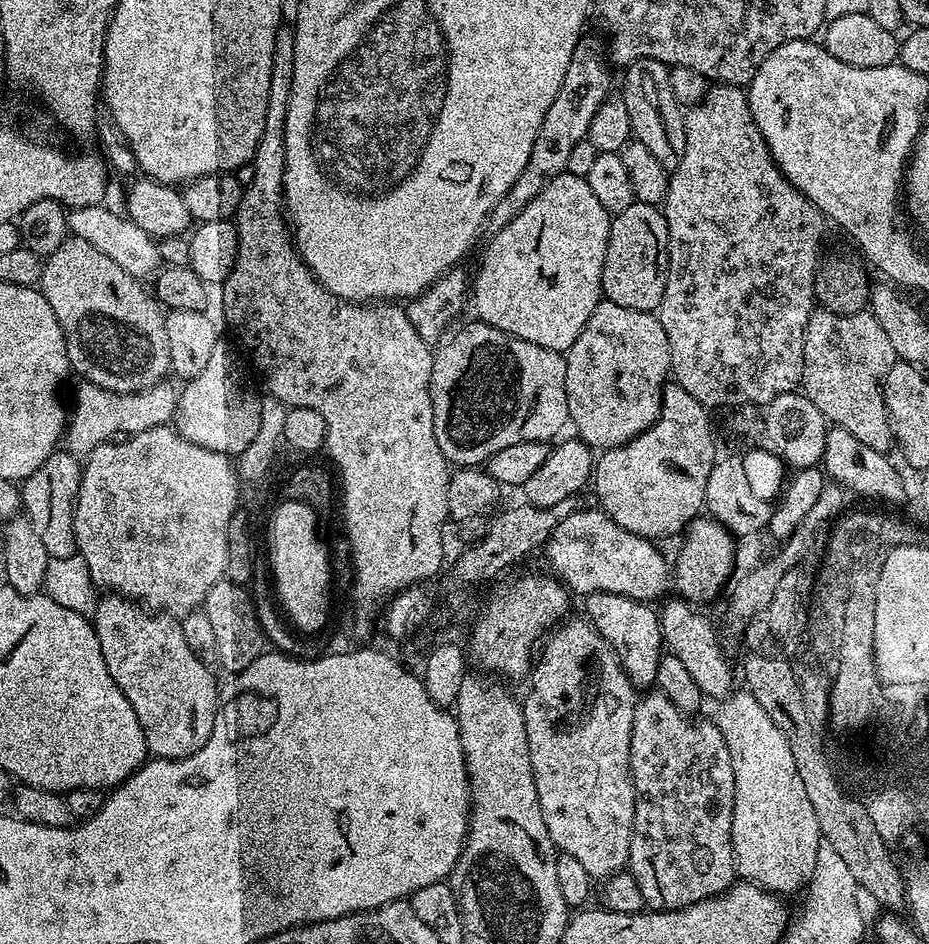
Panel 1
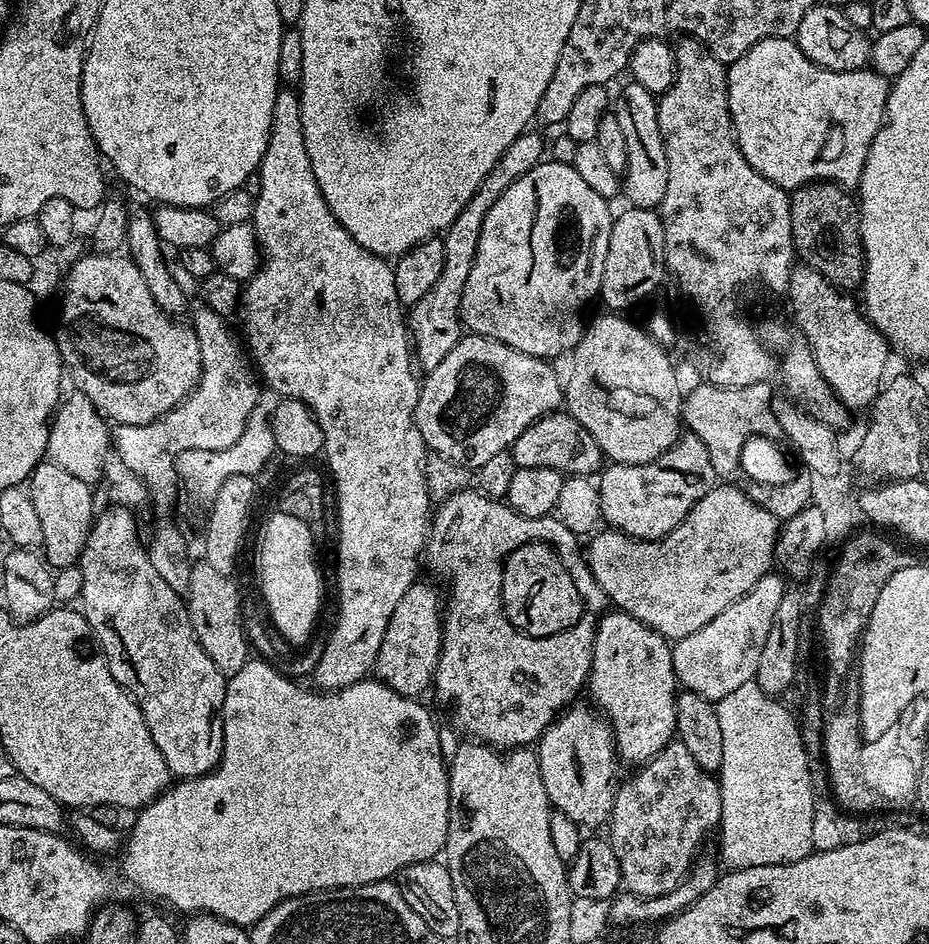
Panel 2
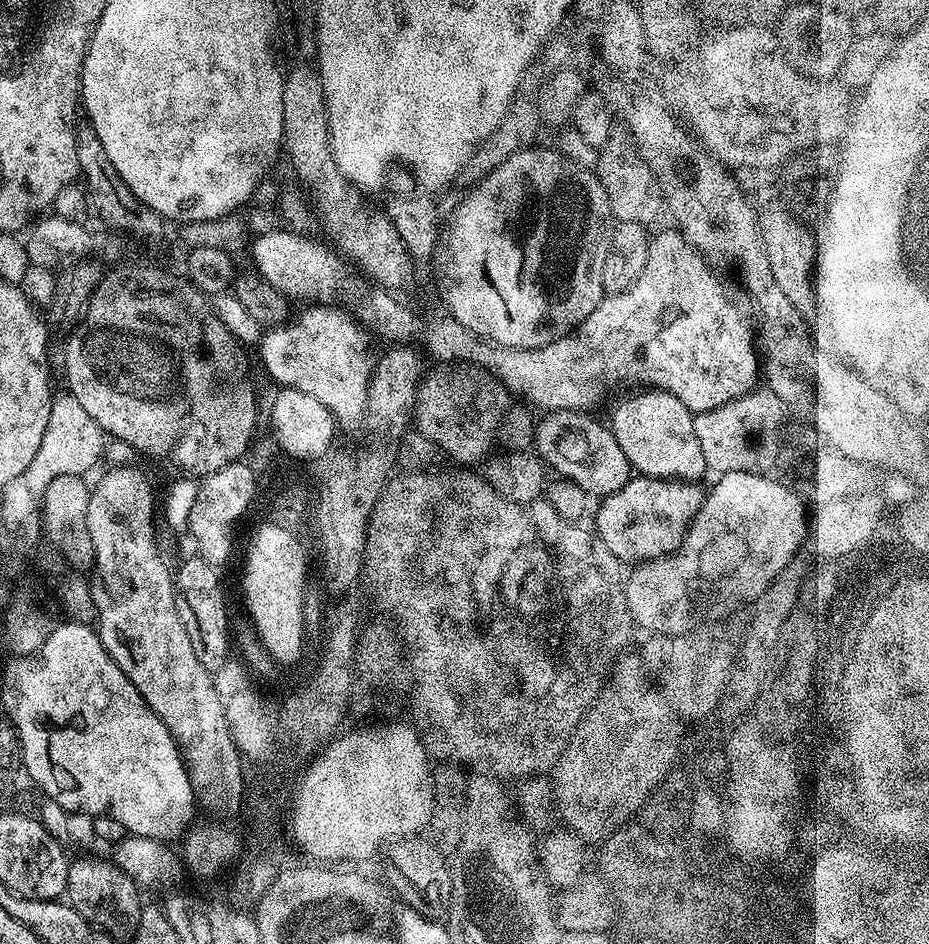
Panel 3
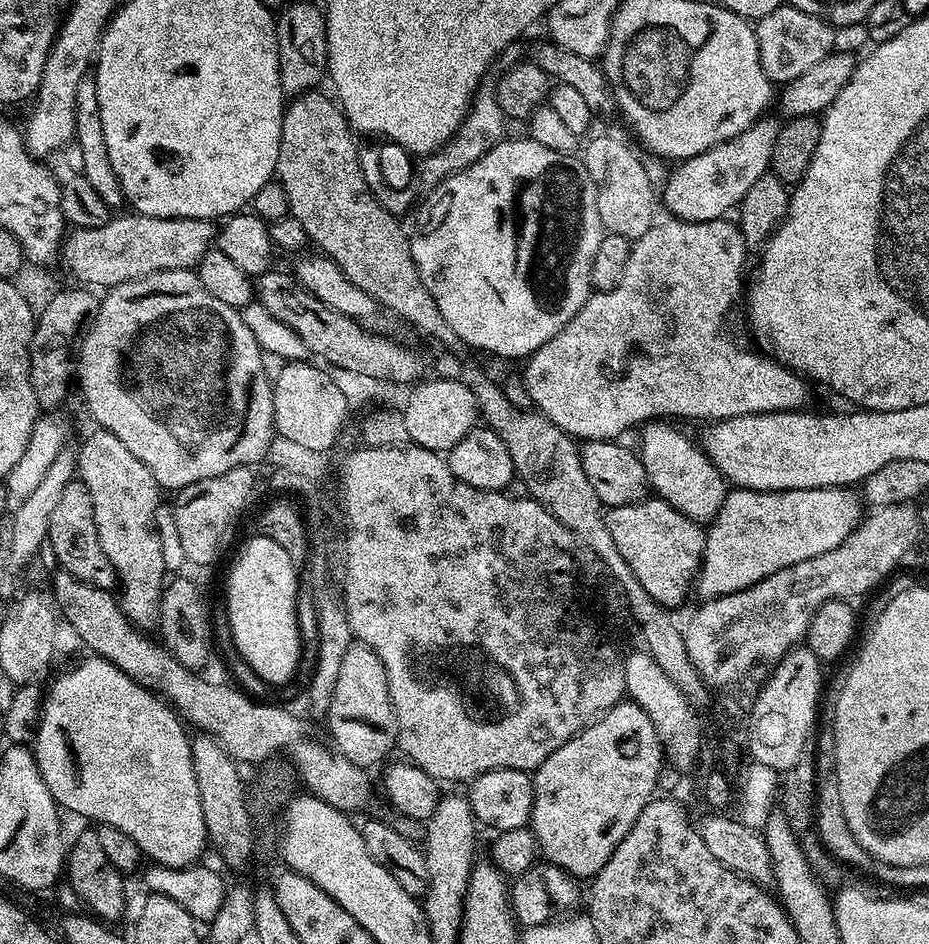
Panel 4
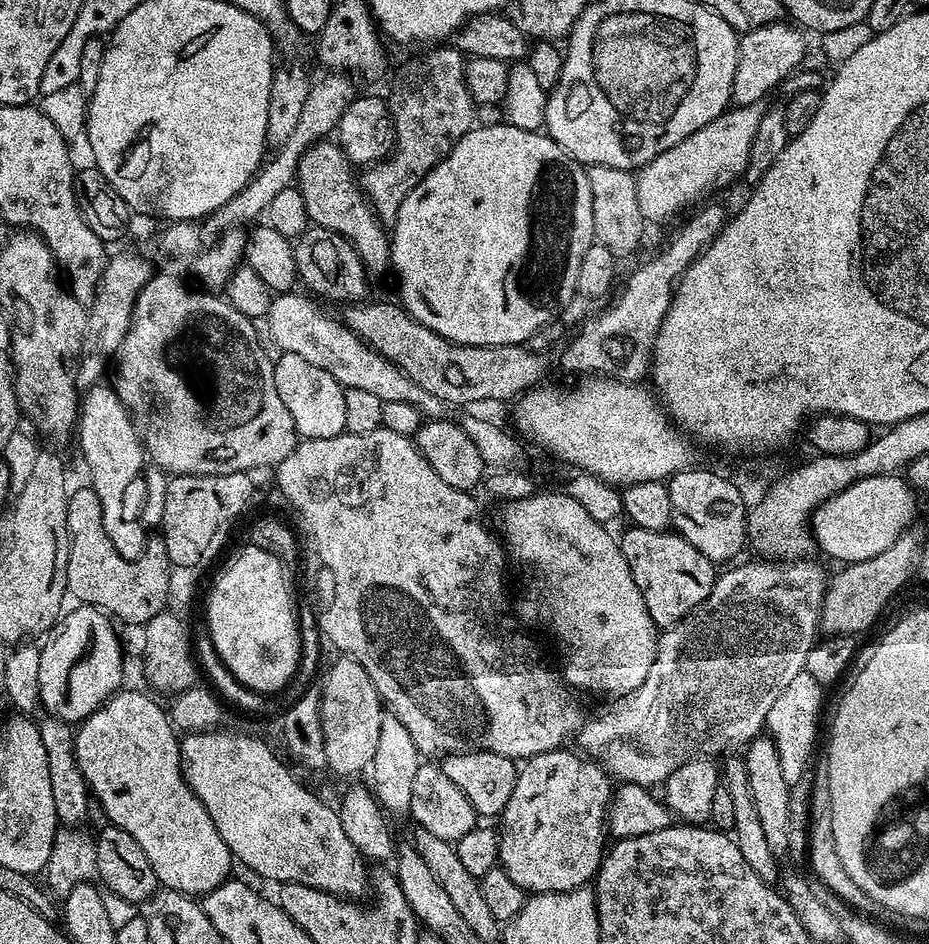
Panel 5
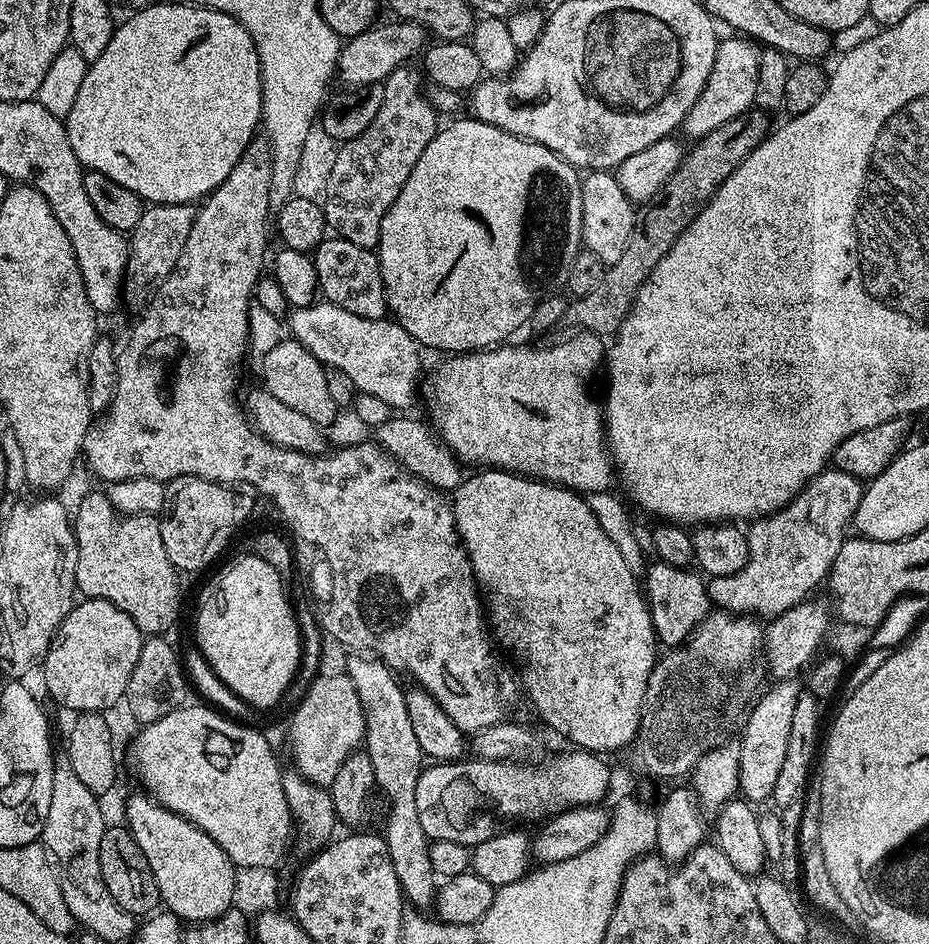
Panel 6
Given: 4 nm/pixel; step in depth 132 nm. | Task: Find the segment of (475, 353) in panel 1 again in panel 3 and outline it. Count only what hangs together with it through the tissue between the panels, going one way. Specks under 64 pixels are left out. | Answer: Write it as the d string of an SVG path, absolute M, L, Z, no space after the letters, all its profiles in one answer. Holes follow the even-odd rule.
M425 367L416 378L414 402L410 406L408 428L414 434L418 434L418 438L430 442L430 446L434 446L434 450L445 461L464 466L475 461L476 455L493 439L495 422L501 405L501 393L497 392L490 382L486 382L486 378L478 378L478 374L466 368Z

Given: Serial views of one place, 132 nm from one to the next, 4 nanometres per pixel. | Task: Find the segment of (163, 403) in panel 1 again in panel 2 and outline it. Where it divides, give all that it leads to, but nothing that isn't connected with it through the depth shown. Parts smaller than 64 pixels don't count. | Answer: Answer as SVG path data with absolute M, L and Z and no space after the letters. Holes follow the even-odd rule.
M73 391L72 397L65 399L57 407L48 430L47 459L54 466L82 478L90 486L104 472L104 451L110 448L110 428L100 412L81 392Z

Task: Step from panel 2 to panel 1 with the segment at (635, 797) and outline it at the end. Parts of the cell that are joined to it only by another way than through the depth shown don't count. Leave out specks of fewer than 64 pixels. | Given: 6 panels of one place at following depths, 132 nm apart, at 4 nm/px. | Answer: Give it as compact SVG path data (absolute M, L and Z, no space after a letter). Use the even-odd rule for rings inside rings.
M659 690L645 691L636 701L630 734L636 801L627 871L638 882L645 905L662 912L717 896L738 880L731 840L735 772L730 752L715 722L692 720Z

